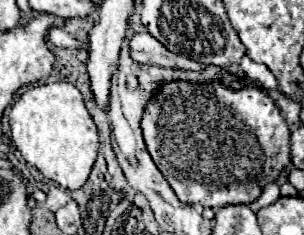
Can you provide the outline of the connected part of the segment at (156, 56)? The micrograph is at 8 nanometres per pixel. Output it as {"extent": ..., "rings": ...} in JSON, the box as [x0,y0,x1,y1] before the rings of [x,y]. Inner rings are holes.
{"extent":[130,32,202,70],"rings":[[[148,32],[130,36],[130,56],[134,62],[142,62],[142,64],[158,64],[158,66],[166,66],[166,68],[186,68],[186,70],[202,68],[198,62],[194,62],[190,58],[170,52]]]}

